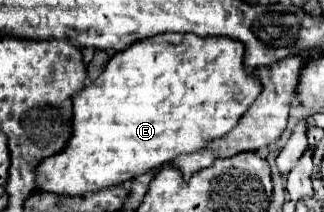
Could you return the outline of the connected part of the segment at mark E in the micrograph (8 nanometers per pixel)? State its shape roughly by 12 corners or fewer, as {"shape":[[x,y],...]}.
{"shape":[[162,33],[74,97],[36,189],[82,195],[226,135],[236,39]]}

